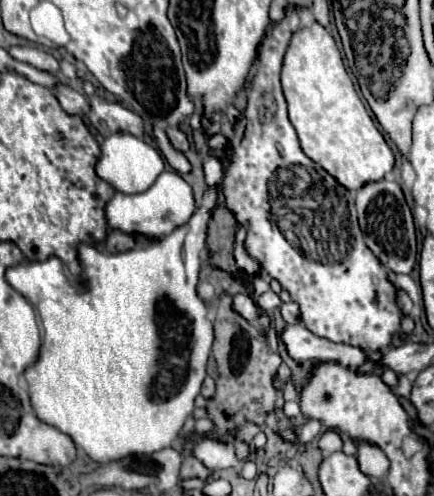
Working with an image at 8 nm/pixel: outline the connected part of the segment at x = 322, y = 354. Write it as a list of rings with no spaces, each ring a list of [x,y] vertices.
[[[303,323],[285,325],[281,341],[285,343],[289,357],[293,357],[295,361],[319,359],[319,361],[335,361],[345,367],[359,367],[367,357],[365,351],[357,347],[345,343],[333,343],[313,335]]]

